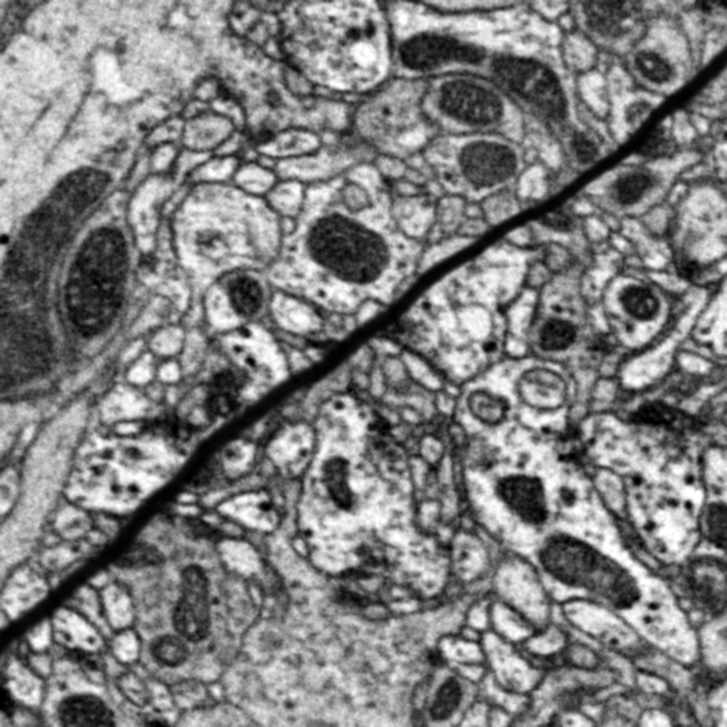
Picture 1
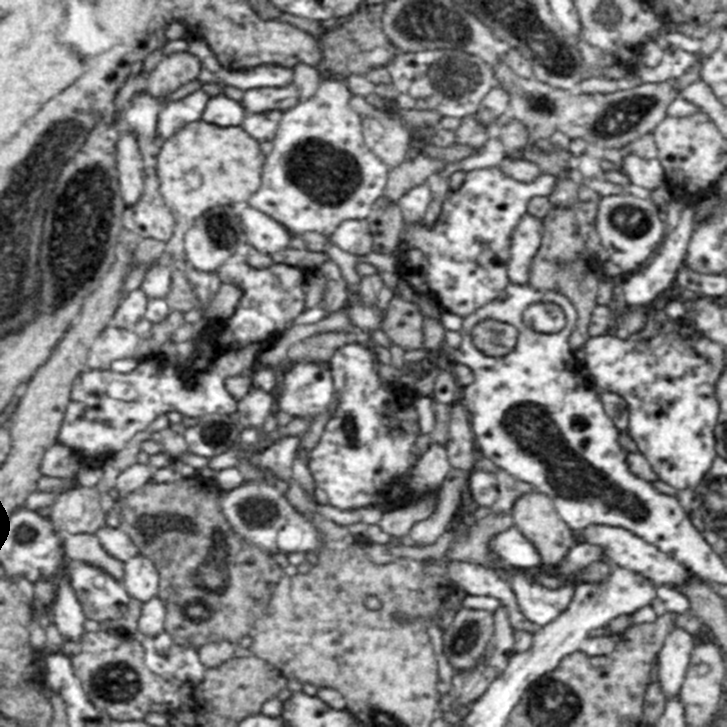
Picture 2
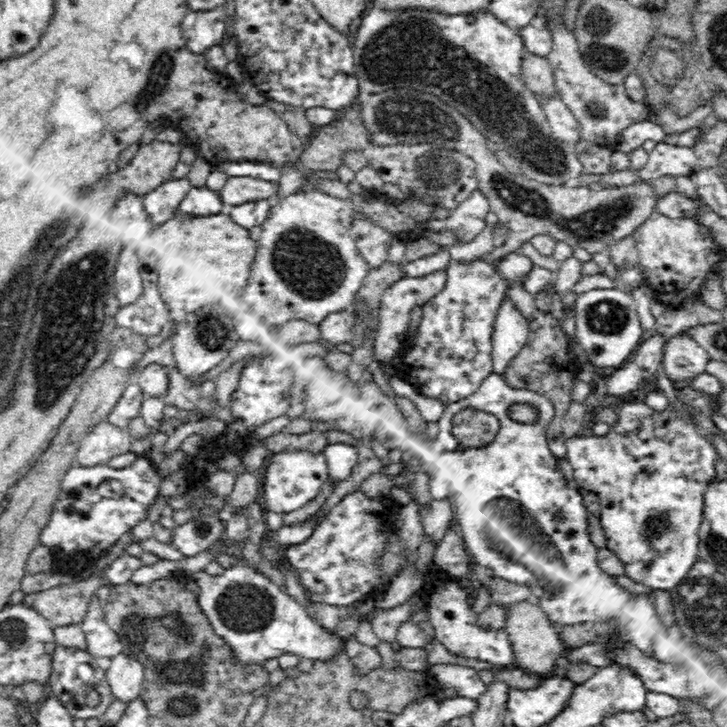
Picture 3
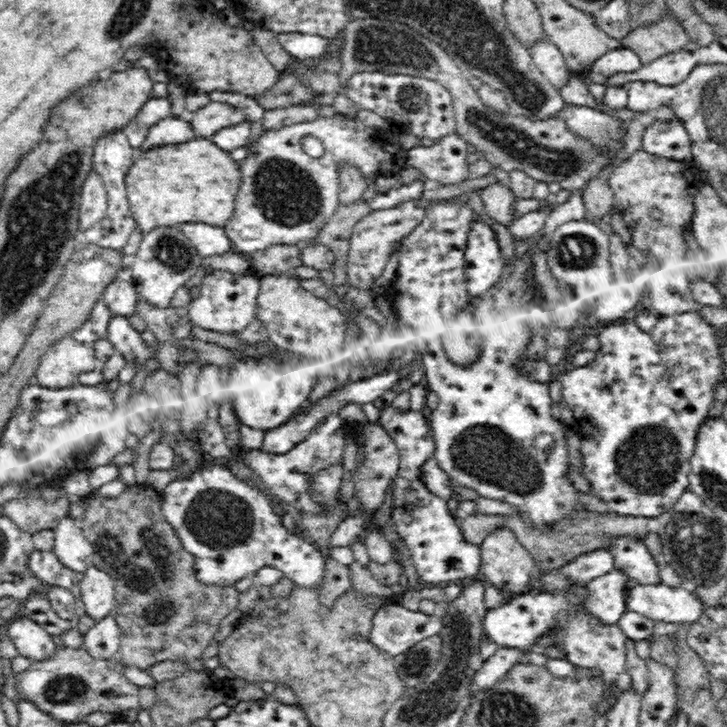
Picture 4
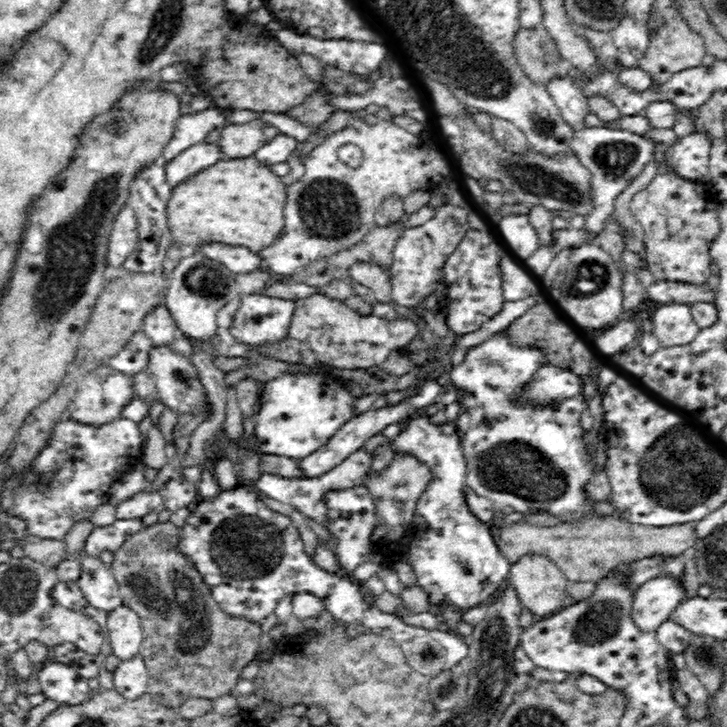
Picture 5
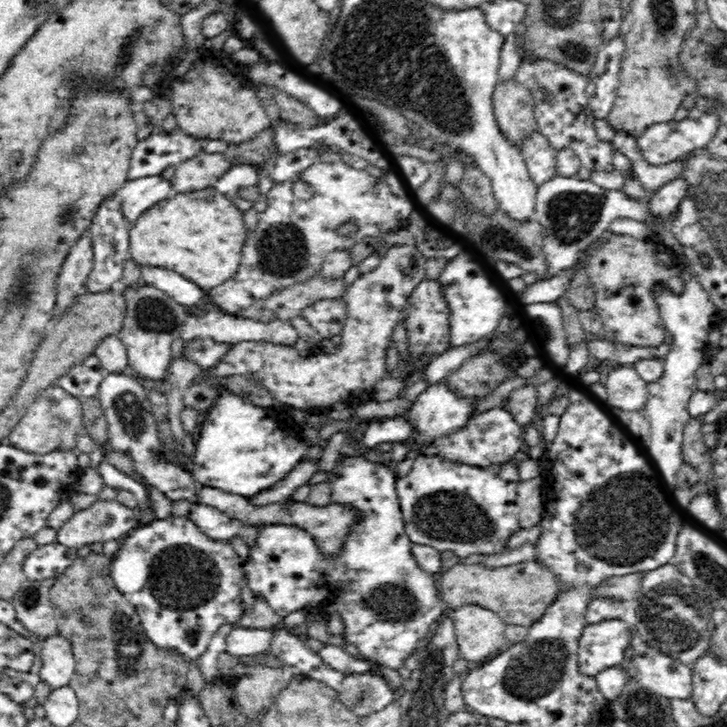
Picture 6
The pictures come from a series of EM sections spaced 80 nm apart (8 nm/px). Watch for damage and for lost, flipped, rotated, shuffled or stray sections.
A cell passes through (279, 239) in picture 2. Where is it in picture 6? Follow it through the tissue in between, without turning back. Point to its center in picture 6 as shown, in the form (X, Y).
(184, 292)

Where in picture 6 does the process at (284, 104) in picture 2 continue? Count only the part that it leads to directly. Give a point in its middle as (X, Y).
(200, 172)

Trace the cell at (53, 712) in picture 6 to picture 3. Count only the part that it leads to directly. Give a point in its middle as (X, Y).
(133, 726)

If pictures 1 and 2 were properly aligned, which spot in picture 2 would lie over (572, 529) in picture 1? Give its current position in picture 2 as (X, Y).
(585, 455)

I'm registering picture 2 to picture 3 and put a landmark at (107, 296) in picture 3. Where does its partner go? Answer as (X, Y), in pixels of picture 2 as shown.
(112, 201)

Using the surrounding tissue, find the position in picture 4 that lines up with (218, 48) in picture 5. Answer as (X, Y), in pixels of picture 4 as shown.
(180, 30)

